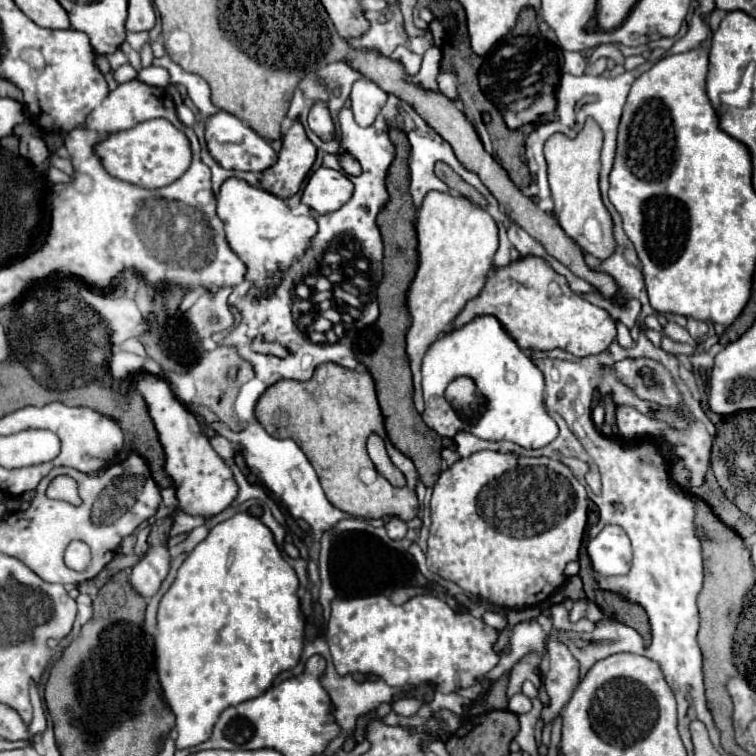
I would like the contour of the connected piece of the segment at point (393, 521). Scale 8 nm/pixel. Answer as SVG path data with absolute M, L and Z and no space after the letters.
M390 518L390 522L386 524L386 532L388 532L388 536L392 540L402 540L406 536L408 528L406 528L406 524L400 518Z

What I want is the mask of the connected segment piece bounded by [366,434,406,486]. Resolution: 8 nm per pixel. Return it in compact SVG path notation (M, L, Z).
M372 434L372 436L368 436L366 446L368 446L368 454L370 454L376 470L378 470L392 486L404 486L404 484L406 484L404 474L390 462L390 458L388 458L388 454L386 454L386 448L384 448L384 440L382 440L380 436Z

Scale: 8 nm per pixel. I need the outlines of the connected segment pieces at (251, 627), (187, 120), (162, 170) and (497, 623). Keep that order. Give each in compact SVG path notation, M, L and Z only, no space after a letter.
M236 512L232 518L216 524L208 538L202 540L192 552L190 556L186 556L186 560L182 562L182 566L178 568L178 576L174 580L174 584L170 586L170 590L162 596L160 600L160 608L158 608L158 636L156 636L156 664L158 664L158 678L166 696L166 702L170 704L174 716L176 716L176 746L178 748L192 748L196 744L202 744L204 740L210 738L212 726L218 720L218 716L222 714L222 710L226 710L228 706L246 702L250 698L256 698L258 694L264 694L274 678L284 672L290 670L298 664L302 648L304 648L304 618L300 614L300 602L298 602L298 578L296 572L292 570L292 566L284 560L284 556L280 554L274 536L270 532L268 526L264 526L258 518L246 514L246 512Z
M184 103L176 107L176 112L179 120L186 126L193 126L195 123L195 114Z
M164 118L146 120L130 130L108 134L102 142L94 146L94 154L98 154L102 166L110 176L148 190L162 188L178 180L188 170L192 158L190 142L184 132L174 128Z
M484 612L484 614L480 616L480 620L486 622L488 626L496 628L496 630L502 630L502 628L506 626L506 618L500 616L500 614L496 614L496 612Z

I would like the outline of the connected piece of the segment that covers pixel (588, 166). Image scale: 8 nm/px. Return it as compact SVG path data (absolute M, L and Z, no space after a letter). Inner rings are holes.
M588 118L584 128L578 132L574 140L564 134L554 134L544 144L544 158L548 164L548 182L554 200L554 216L558 224L570 236L582 252L596 256L598 260L606 260L614 252L614 236L612 236L612 218L602 204L598 174L600 174L600 150L602 150L602 130L600 126Z

